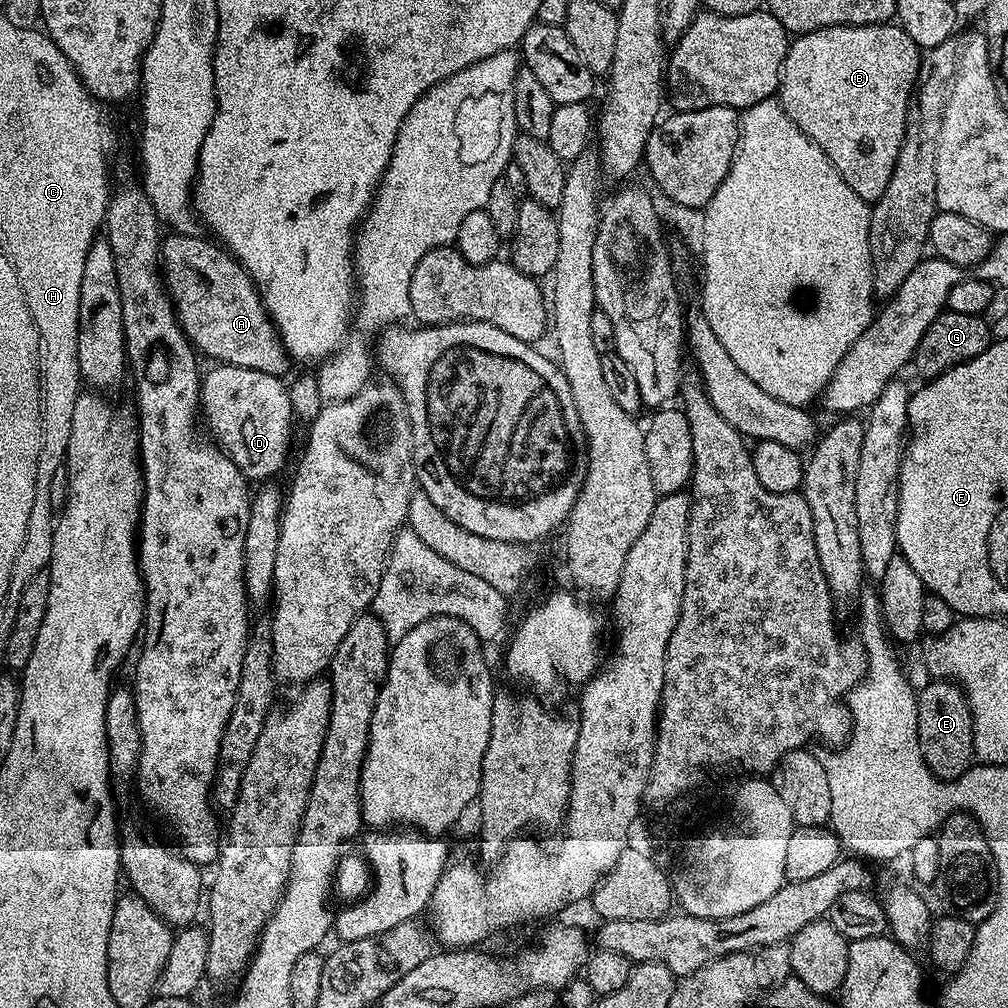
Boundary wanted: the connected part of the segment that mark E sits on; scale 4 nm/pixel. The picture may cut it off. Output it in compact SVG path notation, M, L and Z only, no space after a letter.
M933 679L916 698L916 737L922 758L939 780L957 780L966 769L973 767L974 726L972 711L963 688L951 680Z

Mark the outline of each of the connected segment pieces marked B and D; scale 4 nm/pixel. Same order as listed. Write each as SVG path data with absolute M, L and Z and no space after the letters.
M896 22L867 24L866 26L826 26L822 30L797 35L789 43L788 53L784 59L784 71L780 73L779 102L786 110L790 122L794 122L794 126L798 126L798 130L802 130L802 134L811 138L830 158L830 162L834 162L838 174L842 174L846 186L850 186L850 190L854 190L858 198L869 202L882 198L882 190L886 190L886 182L890 182L890 174L894 174L894 162L898 162L898 150L902 146L902 138L906 130L908 104L912 101L912 93L918 87L921 59L922 49L916 45L914 38L910 38L910 34L906 34L906 30Z
M217 363L203 373L199 404L203 423L208 423L211 439L236 461L238 470L249 482L265 481L266 476L274 475L283 466L288 456L288 435L294 425L288 391L289 385L281 377L253 368Z

